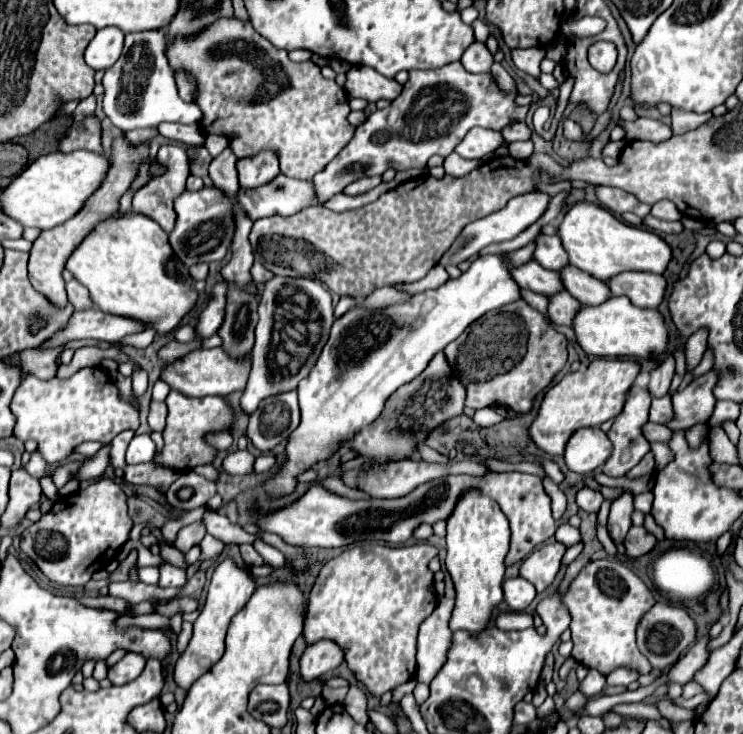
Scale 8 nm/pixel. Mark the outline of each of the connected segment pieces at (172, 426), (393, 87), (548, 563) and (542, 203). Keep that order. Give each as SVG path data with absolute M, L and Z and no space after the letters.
M171 390L165 402L169 408L167 426L163 430L165 446L163 446L163 452L159 456L155 456L155 462L169 466L173 470L191 470L197 464L211 462L215 456L215 450L211 446L205 446L203 434L209 430L221 430L221 426L231 426L233 414L231 414L231 408L227 406L225 398L221 398L221 396L189 398L177 390Z
M353 66L347 72L345 92L349 98L365 98L367 102L377 102L381 98L395 100L401 90L403 86L397 80L389 80L369 66Z
M549 542L543 546L537 546L523 562L519 568L519 576L529 580L539 594L543 594L551 582L555 580L561 558L565 554L565 546L559 542Z
M529 192L529 194L521 194L521 196L515 196L513 200L507 202L505 208L497 210L497 212L491 212L489 216L485 218L479 218L471 224L467 224L459 236L455 238L455 242L443 252L443 256L439 258L439 266L447 268L447 266L459 266L463 260L471 258L473 254L479 254L479 250L483 250L485 246L489 244L495 244L495 242L505 242L505 240L513 240L519 232L523 232L525 228L529 228L547 208L547 202L549 202L549 196L545 192Z

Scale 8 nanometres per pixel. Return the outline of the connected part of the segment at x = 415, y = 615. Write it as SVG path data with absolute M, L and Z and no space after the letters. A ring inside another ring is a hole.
M429 542L407 548L351 546L329 560L311 590L303 638L313 644L329 638L343 646L345 660L357 680L375 696L383 696L415 674L417 630L435 610L437 598L427 592L433 574L427 564L439 554Z

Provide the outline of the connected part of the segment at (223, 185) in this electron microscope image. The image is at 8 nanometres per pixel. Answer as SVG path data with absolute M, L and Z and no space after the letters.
M227 148L217 158L213 158L213 162L209 164L209 176L213 184L219 190L225 190L227 194L235 194L239 188L235 162L237 162L237 156L233 156L233 152Z

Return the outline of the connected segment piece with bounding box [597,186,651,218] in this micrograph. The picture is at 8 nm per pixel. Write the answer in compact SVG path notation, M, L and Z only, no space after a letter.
M597 186L597 198L603 202L603 206L615 214L633 212L639 218L645 218L651 208L643 202L637 202L637 198L629 192L623 192L621 188L609 188L609 186Z

